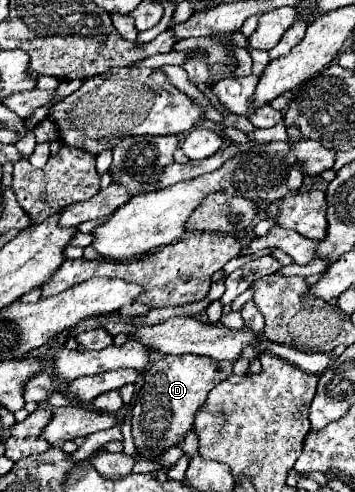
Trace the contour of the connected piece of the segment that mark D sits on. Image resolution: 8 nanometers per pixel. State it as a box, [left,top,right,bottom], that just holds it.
[132,355,232,459]

